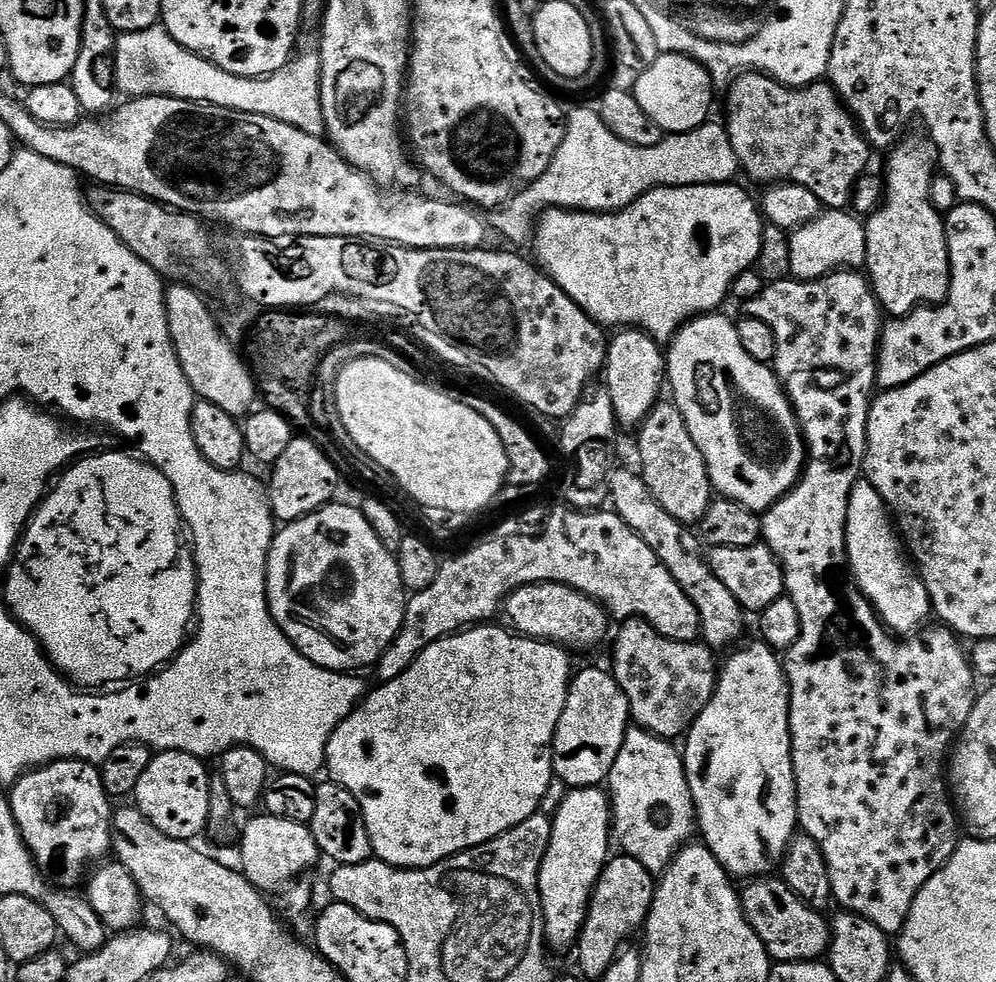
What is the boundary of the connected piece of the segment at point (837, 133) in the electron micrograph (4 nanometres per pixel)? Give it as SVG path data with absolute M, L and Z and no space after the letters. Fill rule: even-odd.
M744 72L728 85L726 95L728 95L728 124L726 123L728 141L736 155L739 171L743 175L745 172L750 179L757 180L760 186L787 183L806 186L806 190L810 190L810 194L814 194L814 198L818 198L820 205L828 210L844 210L851 205L852 192L855 190L856 183L860 180L861 176L869 171L868 152L870 153L870 145L867 138L864 137L864 133L861 132L860 125L856 123L856 117L840 101L840 96L831 83L821 82L818 84L808 84L805 88L788 88L785 84L779 84L773 76L766 76L763 72Z

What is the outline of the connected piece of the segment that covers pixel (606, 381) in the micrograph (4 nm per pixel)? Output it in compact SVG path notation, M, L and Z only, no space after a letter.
M624 328L617 332L620 333L616 337L613 335L608 342L608 357L604 363L602 384L610 394L610 402L614 404L617 425L624 427L625 424L626 427L635 429L661 399L660 384L662 388L666 380L666 352L657 341L638 328Z

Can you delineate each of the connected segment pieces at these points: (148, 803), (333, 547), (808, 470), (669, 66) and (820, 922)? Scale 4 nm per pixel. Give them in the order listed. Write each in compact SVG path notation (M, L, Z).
M157 751L152 757L150 766L138 778L134 793L135 807L151 824L158 826L162 834L175 840L195 841L199 832L203 833L208 826L210 810L210 790L208 789L209 769L204 769L205 761L199 756L185 752Z
M333 502L319 508L317 512L312 512L304 516L301 520L295 520L292 524L285 524L272 539L272 549L268 555L268 609L272 611L274 622L282 629L284 636L291 642L303 656L310 662L314 662L319 668L325 668L331 672L343 672L345 674L355 673L356 668L364 668L375 665L380 659L380 655L389 648L392 640L398 634L398 630L404 621L406 606L408 605L409 593L402 582L402 574L398 570L398 562L395 555L374 534L374 526L366 522L364 515L360 513L359 507L348 504Z
M841 270L831 272L817 280L798 280L785 278L765 283L758 298L743 301L743 315L753 320L766 322L770 330L774 330L774 342L778 342L774 371L788 395L788 401L800 419L800 431L804 433L806 460L800 481L781 498L776 505L768 509L762 516L762 540L776 556L780 569L784 572L784 591L798 609L800 633L794 646L788 649L783 657L784 676L788 679L788 717L790 718L790 734L792 735L792 761L794 762L794 778L796 779L796 818L803 835L814 838L826 858L826 866L830 874L832 899L845 912L853 912L878 926L878 930L889 934L898 934L906 926L906 918L914 906L914 898L918 898L918 890L934 878L938 869L954 854L962 833L956 825L958 812L950 795L950 784L946 779L946 761L950 749L955 745L960 731L970 718L970 710L974 710L978 695L978 677L973 674L965 649L960 649L961 641L955 632L943 627L925 627L923 630L907 637L897 638L889 633L880 622L870 601L864 597L859 588L850 579L848 551L846 550L846 518L848 517L848 499L850 490L856 481L861 479L864 470L864 455L868 445L868 406L873 395L872 388L876 382L876 356L880 352L880 334L882 331L882 305L872 291L871 283L863 271Z
M661 52L660 57L635 80L634 95L638 98L638 106L658 122L665 134L686 134L709 123L714 85L706 69L689 56Z
M752 878L740 892L740 905L744 917L750 922L754 934L762 938L773 961L798 966L803 960L819 961L827 953L830 924L825 913L806 906L780 878Z

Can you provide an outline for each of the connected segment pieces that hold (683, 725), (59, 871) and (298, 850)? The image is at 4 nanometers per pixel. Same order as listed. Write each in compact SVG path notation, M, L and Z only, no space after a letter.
M639 618L625 620L617 628L620 629L612 644L610 671L622 694L626 694L631 723L664 740L683 737L714 694L718 679L717 657L707 644L680 644L658 634L654 626Z
M56 760L53 764L42 764L39 768L25 772L15 784L11 785L10 803L24 845L36 859L41 872L59 887L75 889L77 887L75 884L80 879L81 883L89 875L93 865L103 861L107 857L104 855L112 852L114 804L102 786L100 769L97 765L87 764L84 760Z
M259 814L248 825L243 825L238 836L240 864L246 879L265 894L271 894L279 884L291 885L292 879L308 872L322 860L318 842L314 842L311 827L298 822L286 822L286 818L274 818Z

